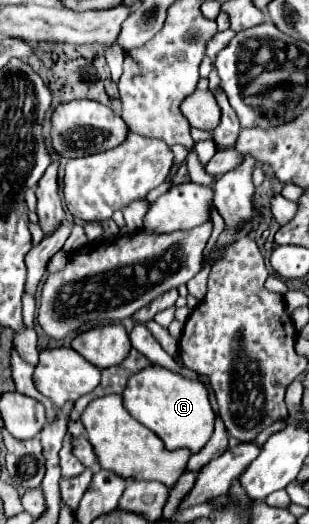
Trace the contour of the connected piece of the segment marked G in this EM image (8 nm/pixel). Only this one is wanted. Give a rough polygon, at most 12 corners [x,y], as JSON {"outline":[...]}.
{"outline":[[162,365],[128,379],[126,411],[168,449],[214,431],[200,381]]}

